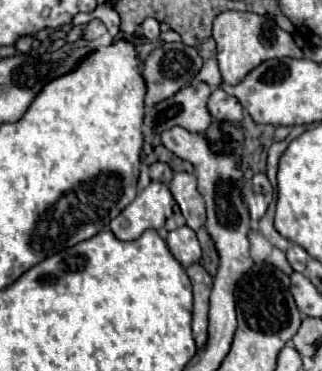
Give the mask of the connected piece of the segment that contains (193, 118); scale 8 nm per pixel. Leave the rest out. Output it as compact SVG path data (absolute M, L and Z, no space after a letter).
M205 83L185 87L171 99L157 103L147 113L147 127L157 135L173 127L183 127L191 133L205 133L211 125L211 115L207 111L209 95L211 87Z

